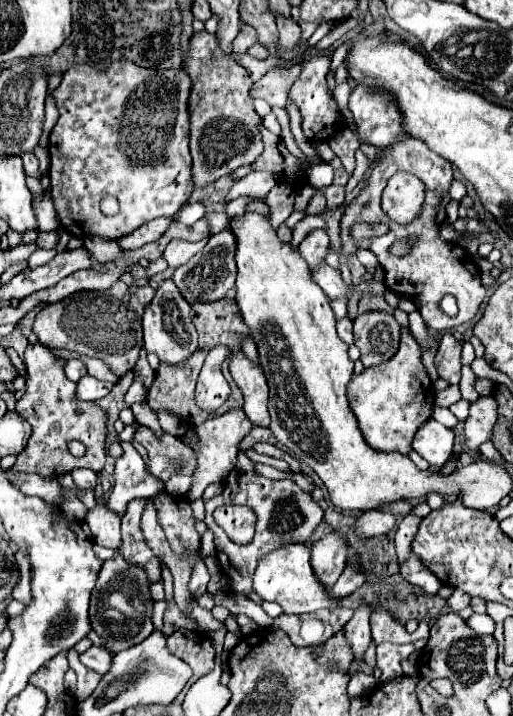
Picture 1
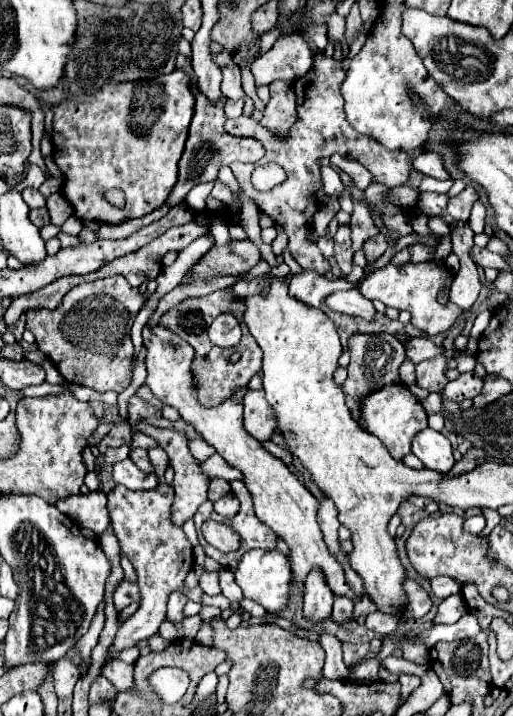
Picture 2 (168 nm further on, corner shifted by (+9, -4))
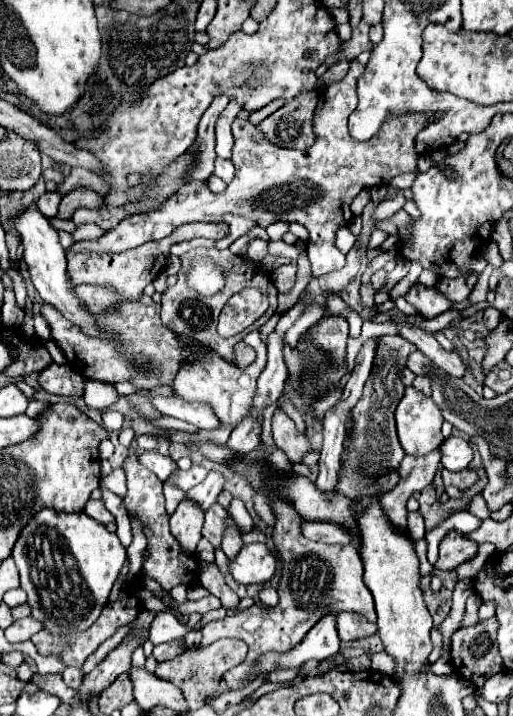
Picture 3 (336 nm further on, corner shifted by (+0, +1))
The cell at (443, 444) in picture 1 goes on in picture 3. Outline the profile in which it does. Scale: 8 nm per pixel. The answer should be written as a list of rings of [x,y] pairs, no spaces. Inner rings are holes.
[[[447,438],[443,444],[441,444],[441,464],[447,468],[447,470],[465,470],[473,460],[473,450],[469,446],[467,440],[463,438]]]

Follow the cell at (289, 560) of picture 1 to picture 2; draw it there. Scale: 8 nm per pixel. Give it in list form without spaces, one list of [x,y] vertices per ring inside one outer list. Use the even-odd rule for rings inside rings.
[[[264,549],[246,551],[240,559],[234,575],[236,575],[236,583],[240,585],[244,597],[260,603],[268,613],[278,613],[288,607],[290,589],[292,589],[292,567],[288,565],[288,557],[284,553],[280,553],[278,549],[274,549],[274,551],[264,551]]]

